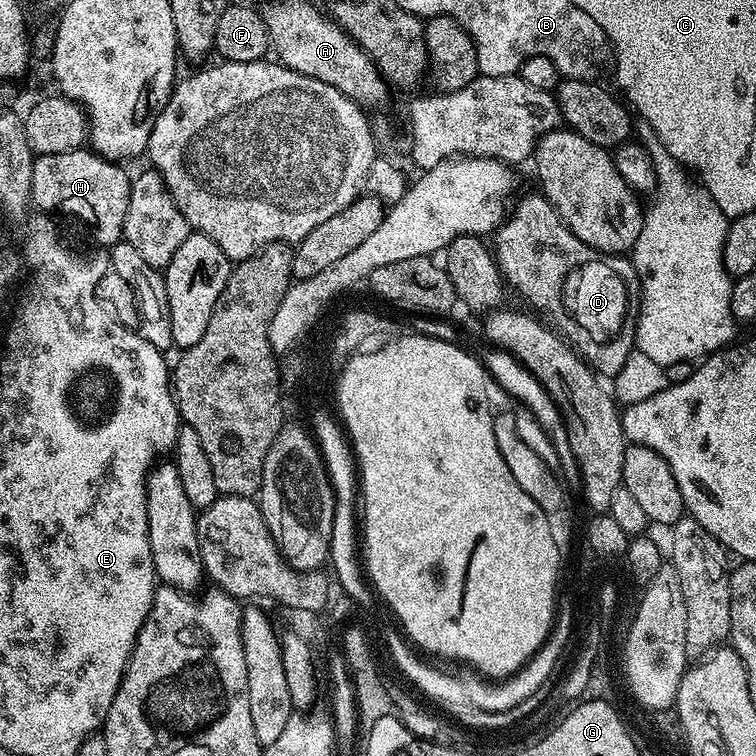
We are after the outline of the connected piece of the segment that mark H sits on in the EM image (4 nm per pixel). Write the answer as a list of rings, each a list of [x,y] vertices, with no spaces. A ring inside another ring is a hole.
[[[87,147],[75,148],[66,154],[36,156],[32,161],[30,201],[40,212],[61,212],[72,220],[81,220],[84,228],[100,244],[120,243],[124,234],[126,206],[130,202],[132,180],[119,163],[105,160]]]

